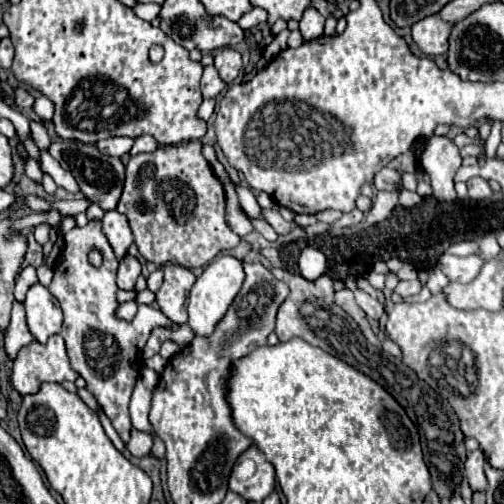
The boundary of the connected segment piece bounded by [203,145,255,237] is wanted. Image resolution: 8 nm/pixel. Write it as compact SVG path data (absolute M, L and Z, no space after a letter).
M203 145L203 155L205 155L205 159L209 161L209 165L211 165L215 177L217 177L217 179L223 183L223 187L225 187L225 195L227 195L227 223L229 223L229 227L231 227L237 235L245 237L247 233L255 231L255 227L253 227L253 223L249 221L249 217L247 217L247 215L243 213L243 209L241 209L241 203L239 203L239 197L237 197L237 191L235 191L235 185L233 185L229 173L227 173L225 167L221 165L221 161L217 159L215 149L213 149L211 145Z

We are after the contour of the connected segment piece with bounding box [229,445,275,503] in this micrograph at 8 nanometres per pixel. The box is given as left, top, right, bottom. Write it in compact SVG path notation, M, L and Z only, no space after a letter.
M251 445L243 455L247 455L247 459L253 459L257 465L257 471L251 479L247 481L237 481L237 477L231 475L229 479L229 489L239 493L241 497L245 497L247 501L255 501L261 503L273 489L275 489L275 469L273 465L263 457L263 453L259 453L259 449L255 445Z

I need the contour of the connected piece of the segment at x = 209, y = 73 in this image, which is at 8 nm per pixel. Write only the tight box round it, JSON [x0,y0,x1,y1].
[201,65,227,99]

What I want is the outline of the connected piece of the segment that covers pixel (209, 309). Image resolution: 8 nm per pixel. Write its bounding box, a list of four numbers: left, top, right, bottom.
[187,255,245,335]

